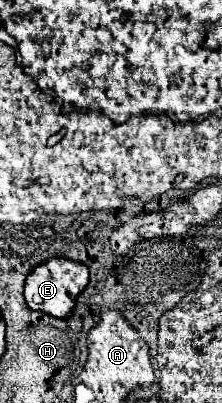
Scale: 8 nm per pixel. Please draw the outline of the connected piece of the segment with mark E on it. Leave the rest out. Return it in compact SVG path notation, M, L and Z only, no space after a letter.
M49 259L41 265L37 265L27 281L25 281L25 301L29 309L43 311L47 315L53 315L57 319L67 319L73 313L75 297L87 287L89 283L89 271L83 263L71 261L71 259Z

